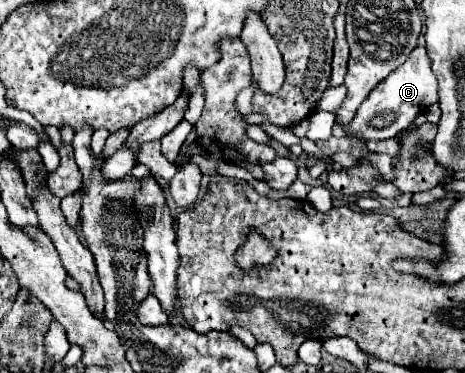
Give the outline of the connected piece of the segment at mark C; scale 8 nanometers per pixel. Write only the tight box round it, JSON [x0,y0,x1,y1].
[344,46,438,142]

